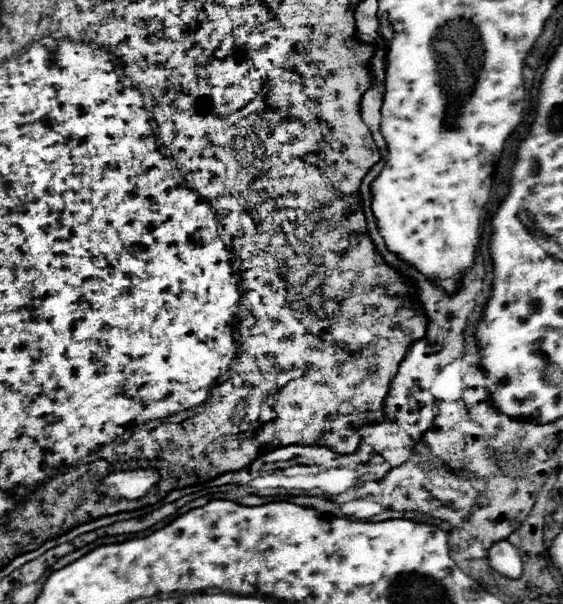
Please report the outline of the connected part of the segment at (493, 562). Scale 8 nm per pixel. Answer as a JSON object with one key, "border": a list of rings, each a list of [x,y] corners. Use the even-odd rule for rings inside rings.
{"border":[[[507,540],[495,542],[491,546],[491,550],[487,552],[487,560],[495,572],[499,572],[507,578],[519,578],[521,576],[521,570],[523,570],[521,556],[519,556],[517,548],[513,544],[509,544]]]}

